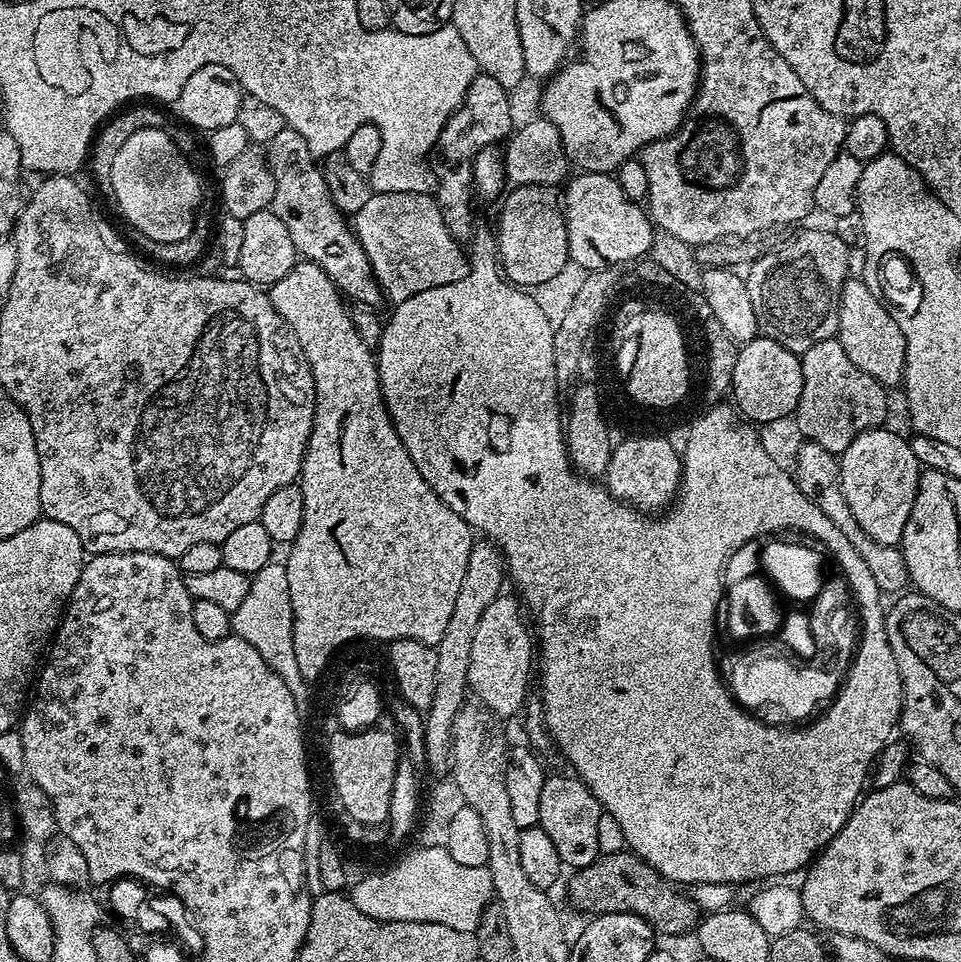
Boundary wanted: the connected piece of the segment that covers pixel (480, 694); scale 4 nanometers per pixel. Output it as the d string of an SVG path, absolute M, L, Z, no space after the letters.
M502 594L486 606L470 650L468 687L471 695L497 718L519 714L528 696L528 675L534 672L534 636L526 623L521 601L512 596Z

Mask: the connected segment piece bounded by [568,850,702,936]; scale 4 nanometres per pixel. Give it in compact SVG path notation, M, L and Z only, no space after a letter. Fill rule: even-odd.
M625 850L618 854L599 855L596 861L579 869L572 881L568 884L568 896L571 902L588 914L603 914L606 912L629 912L640 916L652 925L657 933L664 936L680 936L683 932L691 933L699 925L702 912L692 898L683 896L683 891L677 890L669 881L658 874L658 870L651 868L641 856L631 850Z

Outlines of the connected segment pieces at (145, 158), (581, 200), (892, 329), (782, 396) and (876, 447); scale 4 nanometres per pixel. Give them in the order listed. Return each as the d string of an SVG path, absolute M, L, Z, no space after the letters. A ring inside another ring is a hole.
M163 127L140 128L130 134L129 140L118 150L112 167L110 187L116 195L116 204L124 211L124 216L133 224L136 232L146 234L154 242L182 242L194 227L196 203L200 200L200 180L196 172L184 161L176 144L164 133Z
M586 171L576 175L580 176L563 185L564 192L562 188L569 261L583 270L602 269L612 264L627 265L628 260L651 253L654 225L649 213L637 201L628 200L622 194L615 175Z
M849 278L838 289L838 330L842 350L846 350L850 362L858 366L858 370L866 370L870 378L879 384L899 385L904 378L904 363L906 362L906 342L904 335L892 313L865 286L863 279Z
M757 335L755 340L746 340L739 345L738 362L734 362L734 378L732 379L731 399L743 419L759 426L766 422L774 422L774 418L786 418L793 415L798 406L798 398L802 398L802 366L800 356L786 350L769 336Z
M888 426L871 428L858 434L858 438L854 438L854 442L850 442L850 446L846 446L846 450L839 453L838 459L842 494L846 494L846 506L850 506L850 514L858 518L858 526L862 526L862 530L866 530L866 534L870 534L874 542L885 546L899 545L906 530L906 522L910 518L910 510L914 506L922 471L918 458L914 458L911 443L907 439L903 440L898 433L891 432Z

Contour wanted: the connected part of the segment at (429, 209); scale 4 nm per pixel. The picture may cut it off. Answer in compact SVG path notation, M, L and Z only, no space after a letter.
M377 192L366 206L354 216L354 231L360 240L362 250L366 252L373 274L383 289L383 295L397 305L406 298L434 286L446 286L466 278L470 260L464 257L461 241L454 239L440 213L435 199L426 192Z

